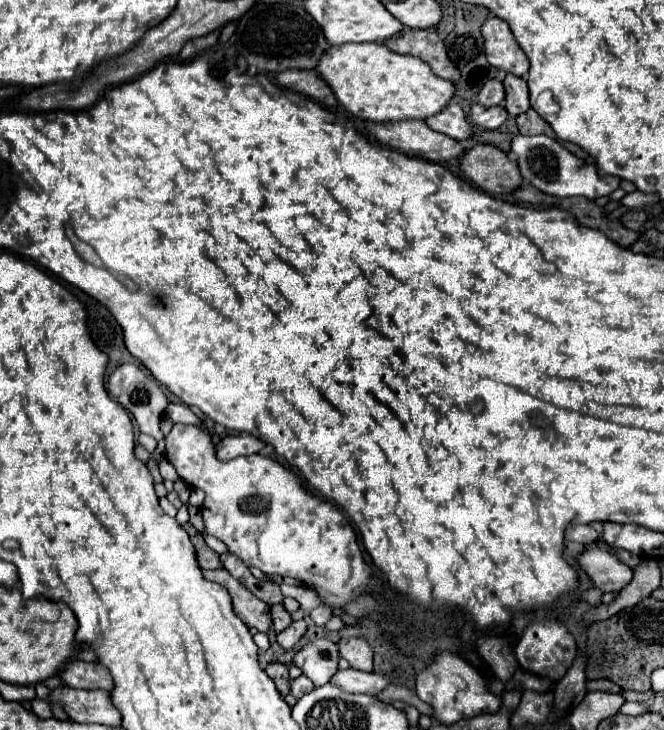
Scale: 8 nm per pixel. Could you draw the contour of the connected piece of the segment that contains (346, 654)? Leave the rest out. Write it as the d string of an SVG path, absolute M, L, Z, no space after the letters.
M342 637L338 641L340 657L344 657L354 669L372 671L372 647L362 637Z

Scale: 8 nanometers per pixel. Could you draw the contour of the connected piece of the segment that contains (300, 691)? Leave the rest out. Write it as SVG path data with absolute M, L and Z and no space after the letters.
M300 675L298 679L292 681L292 695L294 695L296 699L300 699L304 693L308 693L308 691L312 691L312 689L314 689L314 683L312 683L310 679L306 679L304 675Z

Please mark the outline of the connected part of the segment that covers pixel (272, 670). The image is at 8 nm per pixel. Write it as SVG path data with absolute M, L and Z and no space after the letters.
M270 663L266 667L268 677L272 677L272 681L276 683L278 691L282 697L286 697L290 693L290 677L288 677L288 665L284 663Z

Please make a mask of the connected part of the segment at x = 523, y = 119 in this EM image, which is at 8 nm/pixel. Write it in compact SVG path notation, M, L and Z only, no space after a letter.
M528 109L526 113L518 115L516 121L522 135L548 135L552 139L558 139L556 133L550 129L550 125L534 109Z

